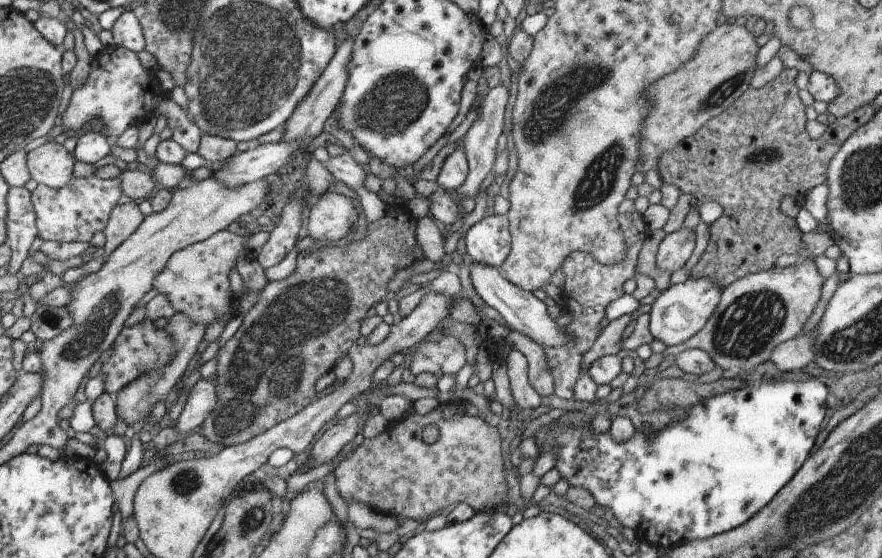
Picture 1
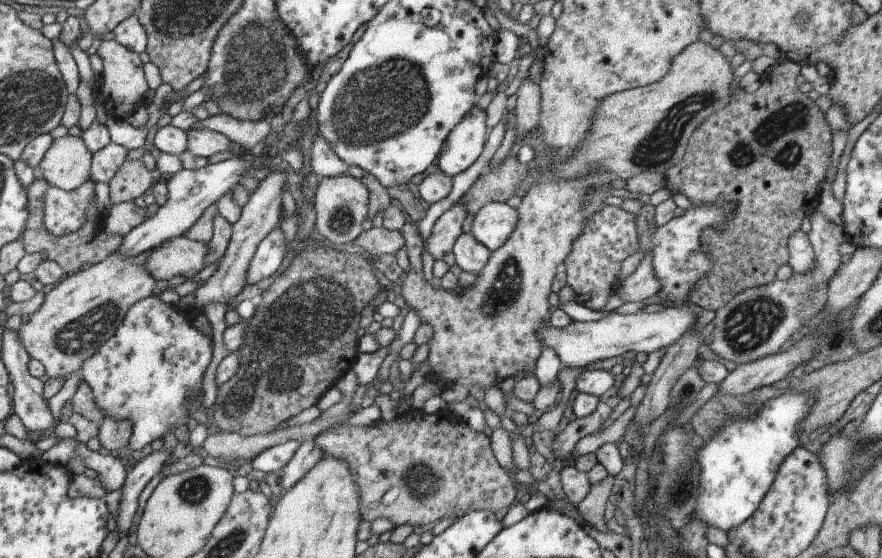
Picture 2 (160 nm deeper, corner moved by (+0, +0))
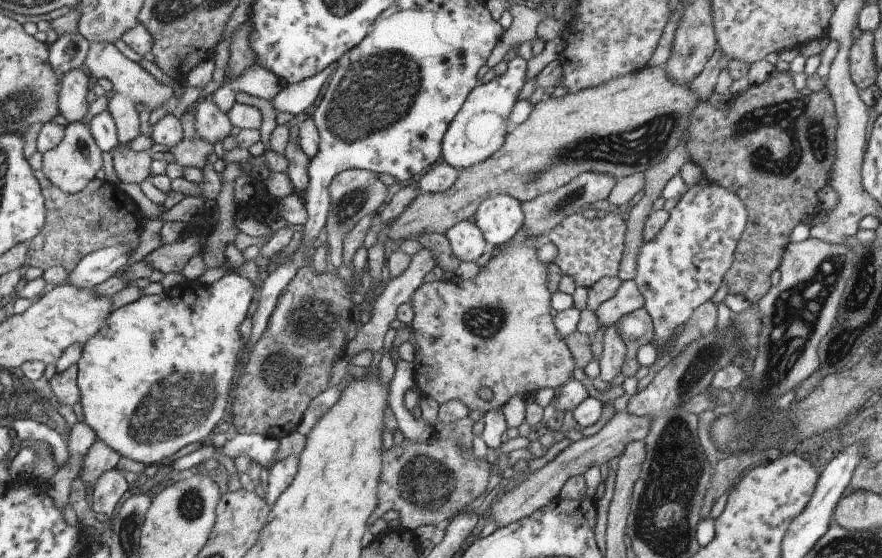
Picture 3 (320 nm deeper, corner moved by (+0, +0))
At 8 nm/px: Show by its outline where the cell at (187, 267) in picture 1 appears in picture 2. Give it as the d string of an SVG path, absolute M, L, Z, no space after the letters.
M183 235L158 244L144 260L143 270L155 280L184 276L185 280L199 272L206 253L206 244L192 241Z

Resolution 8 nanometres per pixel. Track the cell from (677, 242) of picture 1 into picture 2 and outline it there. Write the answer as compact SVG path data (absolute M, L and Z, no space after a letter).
M645 254L637 268L615 286L613 294L617 294L623 303L641 302L657 292L660 286L652 273L650 260L651 255Z

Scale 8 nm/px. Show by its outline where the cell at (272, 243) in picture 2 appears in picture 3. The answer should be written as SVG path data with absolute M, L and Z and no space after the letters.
M237 273L223 275L212 282L208 287L197 282L197 280L182 281L173 287L162 290L159 294L140 295L136 300L129 302L114 312L110 312L95 334L87 339L82 347L81 357L76 362L76 383L79 389L78 403L81 406L83 422L93 431L93 434L101 443L107 445L112 451L129 460L141 462L144 466L168 461L171 454L181 450L183 446L191 442L207 443L215 425L226 418L227 406L231 398L231 389L235 377L239 372L240 359L244 352L246 342L241 342L242 336L239 332L240 324L247 316L247 306L255 296L253 286L249 280Z

